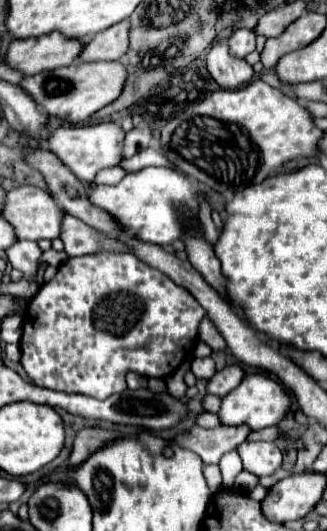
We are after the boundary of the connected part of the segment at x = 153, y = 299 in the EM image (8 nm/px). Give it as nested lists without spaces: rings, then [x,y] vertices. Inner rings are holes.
[[[96,254],[96,256],[80,256],[80,258],[68,258],[56,272],[54,280],[46,282],[44,288],[40,288],[36,292],[36,296],[30,300],[30,304],[26,306],[26,312],[22,316],[22,340],[20,340],[20,364],[24,368],[24,372],[28,374],[28,378],[42,388],[48,390],[58,390],[58,392],[68,392],[68,394],[86,394],[92,398],[108,398],[110,394],[118,394],[124,390],[124,376],[128,370],[146,376],[146,378],[166,378],[170,374],[174,374],[182,362],[186,360],[188,352],[192,352],[192,344],[196,344],[198,340],[198,324],[200,320],[206,316],[204,308],[196,302],[196,298],[182,286],[174,284],[166,274],[158,272],[156,268],[150,268],[148,264],[140,262],[134,254]]]

